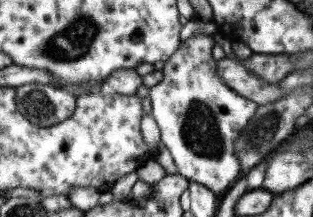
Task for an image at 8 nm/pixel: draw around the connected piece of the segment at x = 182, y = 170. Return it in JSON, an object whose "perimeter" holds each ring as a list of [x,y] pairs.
{"perimeter":[[[198,31],[192,33],[192,35],[186,40],[180,41],[177,49],[175,49],[175,53],[173,53],[167,61],[164,61],[159,65],[159,67],[161,67],[163,77],[159,82],[149,88],[148,97],[151,109],[150,114],[153,116],[153,119],[160,131],[160,144],[165,146],[167,151],[169,151],[171,159],[173,159],[173,163],[175,163],[177,173],[188,181],[199,183],[199,185],[205,185],[209,191],[218,195],[221,192],[226,193],[231,189],[232,185],[239,180],[241,168],[239,168],[239,158],[237,158],[237,156],[235,156],[235,152],[233,152],[233,139],[237,139],[237,137],[241,135],[241,129],[243,129],[243,127],[245,127],[245,123],[248,123],[249,119],[253,117],[253,113],[255,113],[258,105],[253,101],[240,97],[237,93],[234,93],[232,89],[229,89],[221,79],[219,79],[219,75],[217,75],[217,71],[215,71],[215,59],[211,57],[211,48],[215,45],[214,40],[215,36],[205,35],[204,33],[201,33],[201,31]]]}

